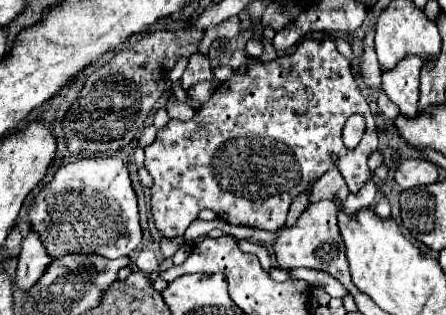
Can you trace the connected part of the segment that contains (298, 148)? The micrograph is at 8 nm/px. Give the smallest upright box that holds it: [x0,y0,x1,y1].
[144,39,378,237]

